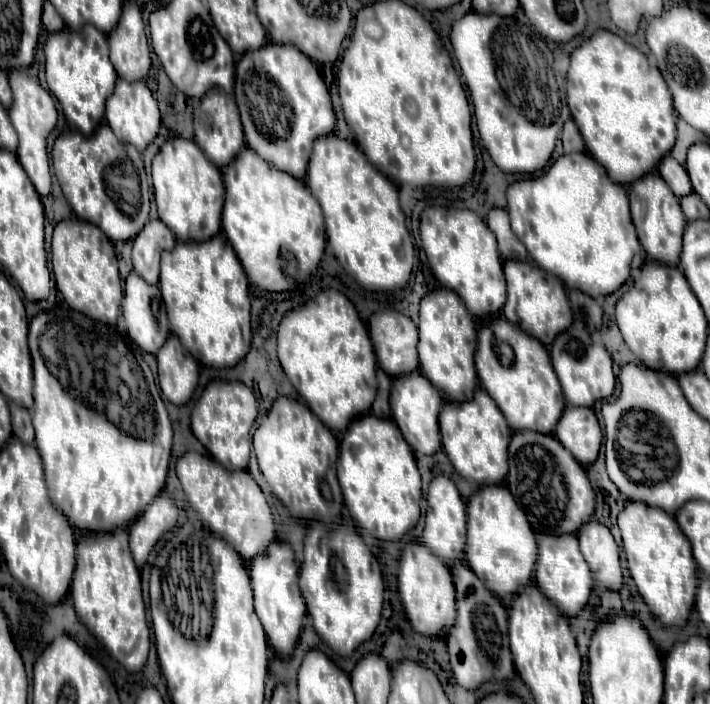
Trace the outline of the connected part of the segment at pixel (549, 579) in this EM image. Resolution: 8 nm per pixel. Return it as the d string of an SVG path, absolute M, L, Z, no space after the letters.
M572 534L566 536L538 536L538 562L536 562L536 586L566 614L568 620L576 618L588 604L592 592L592 576L586 560L578 550L578 538Z

